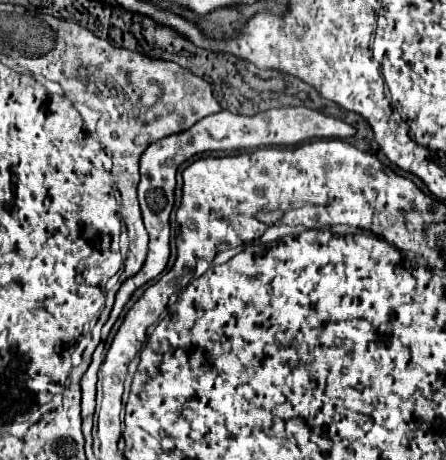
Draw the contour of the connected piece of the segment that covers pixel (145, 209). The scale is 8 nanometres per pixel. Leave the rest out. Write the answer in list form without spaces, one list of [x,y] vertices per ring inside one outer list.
[[[281,107],[281,109],[269,109],[263,113],[255,113],[255,115],[235,115],[229,111],[221,111],[217,115],[209,115],[201,121],[197,121],[191,129],[169,135],[161,141],[151,143],[143,157],[141,157],[141,183],[139,183],[139,203],[141,203],[141,213],[143,213],[143,221],[145,221],[145,229],[149,233],[149,253],[145,259],[145,265],[141,267],[141,271],[133,277],[129,277],[121,289],[115,295],[115,305],[111,311],[109,321],[103,327],[103,341],[107,339],[113,323],[117,321],[119,313],[123,311],[125,303],[129,301],[129,297],[133,295],[135,289],[139,289],[141,285],[145,285],[147,281],[151,281],[153,277],[157,277],[169,259],[169,215],[173,209],[173,197],[175,197],[175,173],[179,169],[179,165],[185,159],[191,159],[197,153],[203,151],[237,151],[237,149],[257,149],[257,147],[267,147],[267,145],[297,145],[309,139],[347,139],[353,137],[357,131],[355,127],[333,119],[333,117],[325,117],[319,111],[307,109],[307,107]]]

